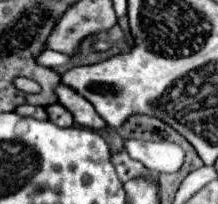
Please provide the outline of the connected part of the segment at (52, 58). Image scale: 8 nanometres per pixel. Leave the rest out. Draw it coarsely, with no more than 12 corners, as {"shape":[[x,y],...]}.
{"shape":[[49,50],[37,56],[37,62],[49,68],[69,64],[67,54]]}

